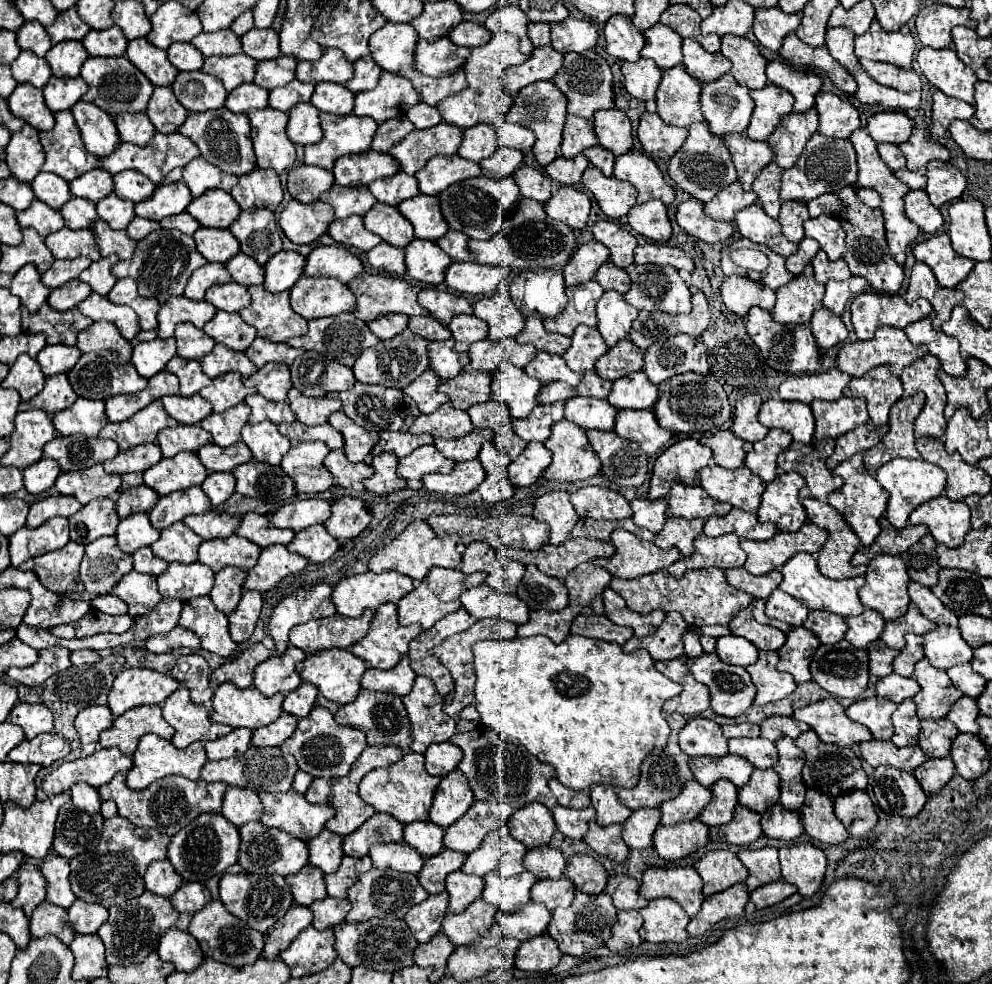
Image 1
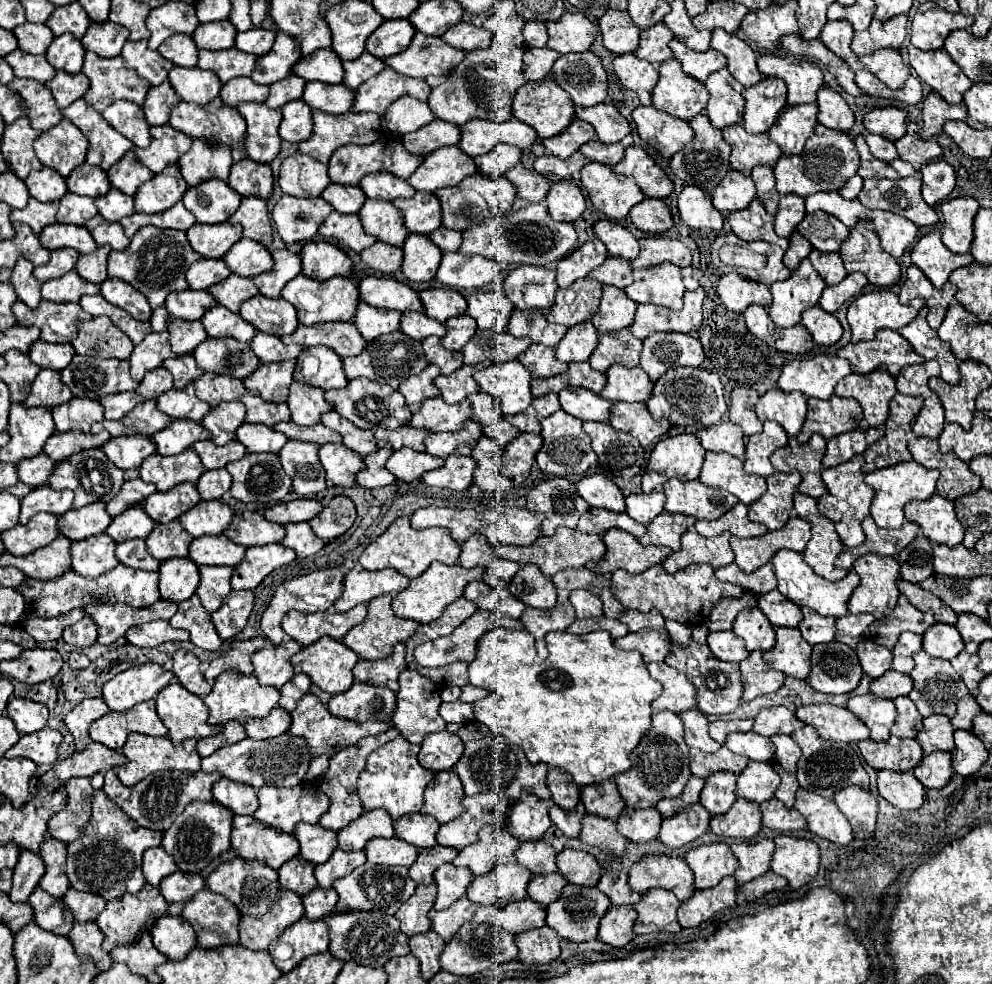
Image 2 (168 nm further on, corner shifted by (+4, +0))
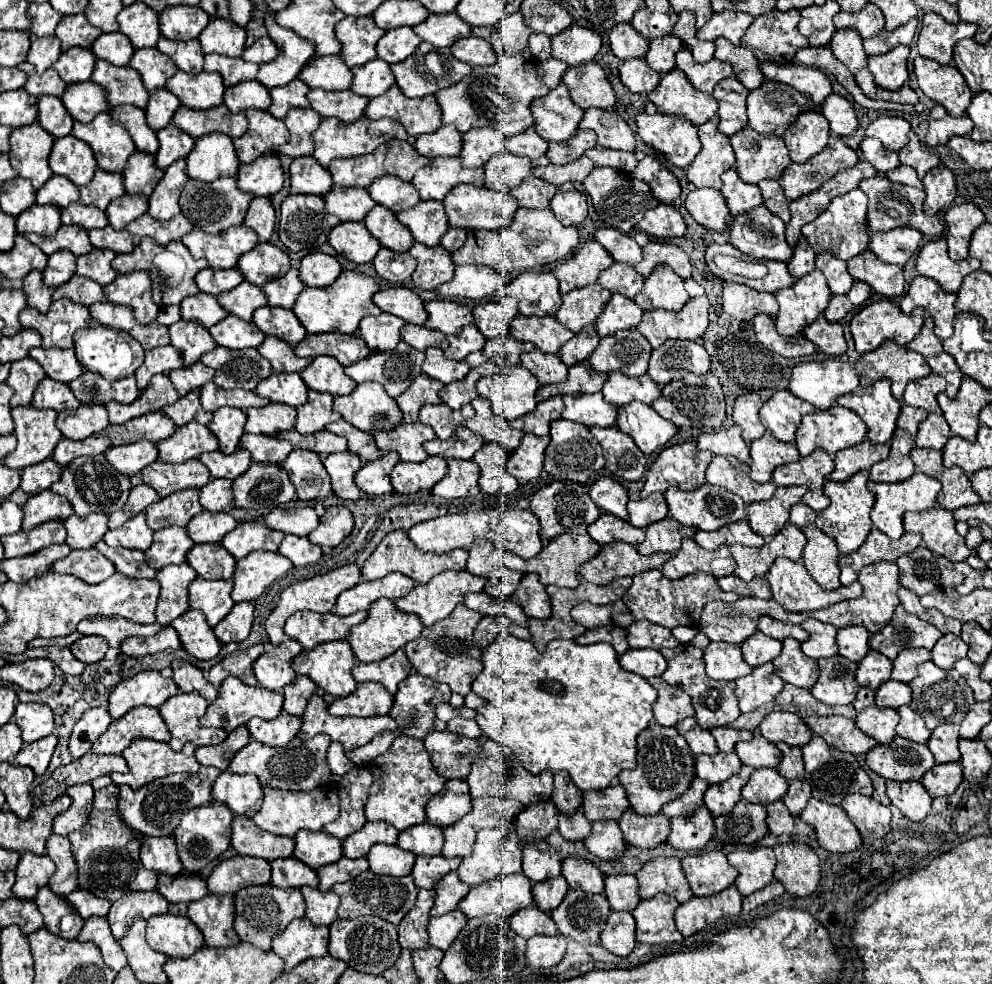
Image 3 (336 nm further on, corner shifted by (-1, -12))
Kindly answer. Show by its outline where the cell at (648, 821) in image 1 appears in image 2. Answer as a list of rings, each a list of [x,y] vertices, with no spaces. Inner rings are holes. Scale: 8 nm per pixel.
[[[624,808],[618,818],[618,830],[630,842],[650,842],[658,836],[662,816],[656,808]]]

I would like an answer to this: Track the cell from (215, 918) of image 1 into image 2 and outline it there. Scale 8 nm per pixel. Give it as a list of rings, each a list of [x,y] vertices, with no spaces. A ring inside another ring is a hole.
[[[208,888],[184,904],[182,918],[192,924],[200,948],[212,950],[226,944],[240,944],[240,914],[236,906]]]

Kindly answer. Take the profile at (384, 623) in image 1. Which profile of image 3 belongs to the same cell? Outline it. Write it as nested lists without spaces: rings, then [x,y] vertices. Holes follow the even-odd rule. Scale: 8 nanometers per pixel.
[[[379,598],[377,602],[371,604],[367,620],[351,628],[347,642],[351,644],[359,662],[377,662],[377,660],[391,656],[397,648],[403,648],[407,642],[411,642],[415,636],[419,636],[421,630],[423,630],[423,624],[417,616],[397,610],[389,598]]]

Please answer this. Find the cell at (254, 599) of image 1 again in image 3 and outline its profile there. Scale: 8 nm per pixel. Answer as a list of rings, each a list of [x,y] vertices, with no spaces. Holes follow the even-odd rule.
[[[237,602],[231,612],[213,628],[217,640],[223,644],[227,642],[241,642],[249,636],[251,624],[253,624],[253,602]]]

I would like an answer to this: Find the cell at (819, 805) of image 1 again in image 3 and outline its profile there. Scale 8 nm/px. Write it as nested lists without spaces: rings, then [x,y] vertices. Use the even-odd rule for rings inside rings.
[[[811,798],[801,812],[801,820],[815,828],[817,842],[827,852],[843,854],[861,846],[861,834],[841,806]]]

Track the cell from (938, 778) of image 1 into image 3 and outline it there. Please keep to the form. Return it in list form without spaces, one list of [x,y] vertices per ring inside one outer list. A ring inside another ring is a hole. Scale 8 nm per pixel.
[[[951,762],[951,764],[935,764],[929,772],[925,772],[921,782],[931,796],[947,796],[955,792],[961,780],[963,780],[961,762]]]

